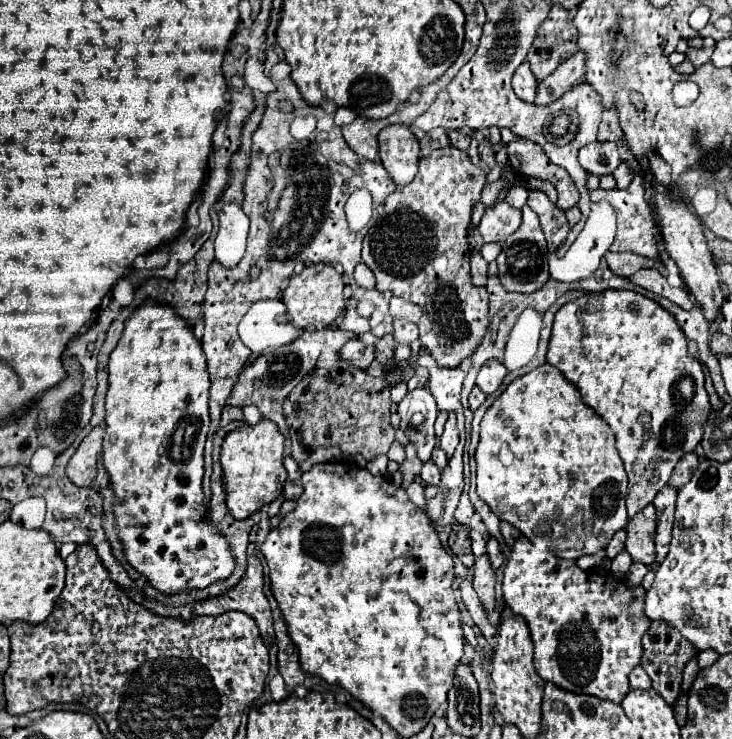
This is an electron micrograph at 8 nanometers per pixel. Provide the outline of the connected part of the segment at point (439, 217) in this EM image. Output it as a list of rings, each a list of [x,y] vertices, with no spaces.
[[[455,147],[437,149],[429,157],[421,157],[419,171],[409,185],[397,187],[387,197],[383,217],[377,219],[377,223],[367,231],[363,239],[363,263],[375,273],[377,289],[391,291],[395,297],[417,303],[423,309],[419,341],[437,361],[437,365],[447,369],[459,367],[467,357],[475,353],[489,325],[489,295],[485,287],[475,287],[471,281],[471,249],[467,243],[471,209],[481,201],[485,179],[487,171],[475,167],[465,151]]]

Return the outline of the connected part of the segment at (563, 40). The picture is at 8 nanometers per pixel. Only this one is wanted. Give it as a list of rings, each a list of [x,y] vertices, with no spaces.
[[[553,5],[543,21],[537,37],[529,49],[527,61],[535,77],[547,77],[559,63],[569,59],[577,51],[577,29],[571,23],[569,11],[561,5]]]

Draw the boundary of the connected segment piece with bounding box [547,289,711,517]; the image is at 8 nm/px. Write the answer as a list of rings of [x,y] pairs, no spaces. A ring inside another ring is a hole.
[[[607,289],[603,293],[587,293],[575,299],[575,303],[561,307],[555,315],[547,363],[557,367],[565,379],[579,389],[583,401],[613,429],[619,455],[629,475],[627,513],[629,517],[635,517],[667,483],[675,463],[701,441],[703,425],[711,411],[709,395],[705,391],[705,375],[699,361],[689,355],[687,337],[679,331],[675,317],[655,301],[633,291]],[[683,379],[691,379],[693,393],[679,391]]]

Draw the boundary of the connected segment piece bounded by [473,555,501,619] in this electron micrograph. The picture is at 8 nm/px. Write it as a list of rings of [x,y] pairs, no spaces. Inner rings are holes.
[[[483,555],[481,559],[475,561],[475,571],[473,571],[473,587],[487,611],[487,617],[489,619],[499,619],[501,613],[499,613],[499,607],[497,607],[497,601],[495,601],[495,571],[487,559],[487,555]]]

